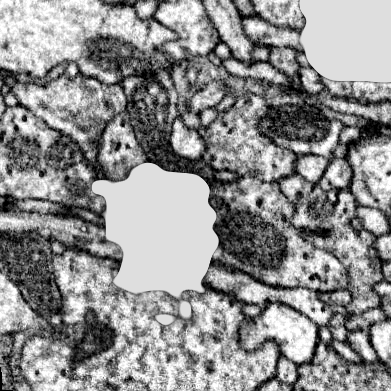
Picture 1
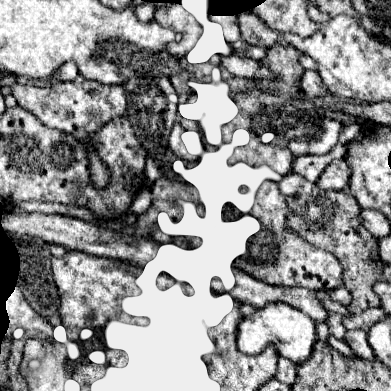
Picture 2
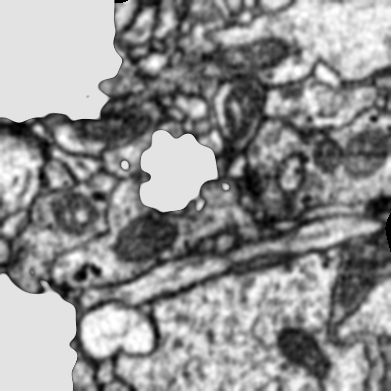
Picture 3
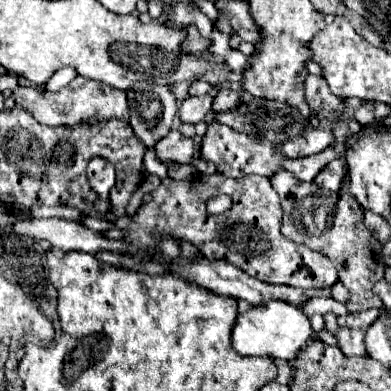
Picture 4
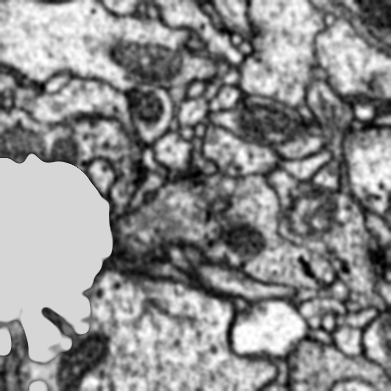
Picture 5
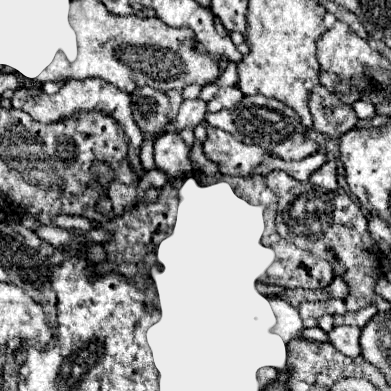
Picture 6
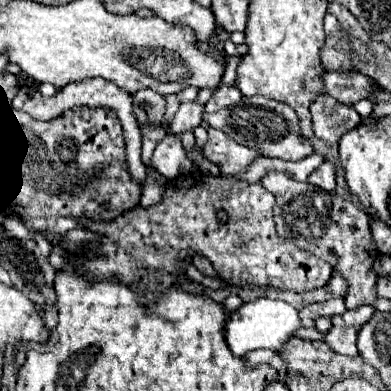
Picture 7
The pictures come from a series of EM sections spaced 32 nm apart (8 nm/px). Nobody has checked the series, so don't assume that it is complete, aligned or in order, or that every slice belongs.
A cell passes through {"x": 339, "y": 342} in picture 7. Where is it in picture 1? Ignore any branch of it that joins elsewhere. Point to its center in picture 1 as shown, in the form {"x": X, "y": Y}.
{"x": 360, "y": 341}

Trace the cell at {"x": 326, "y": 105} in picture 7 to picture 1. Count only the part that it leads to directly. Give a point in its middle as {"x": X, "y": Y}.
{"x": 311, "y": 80}

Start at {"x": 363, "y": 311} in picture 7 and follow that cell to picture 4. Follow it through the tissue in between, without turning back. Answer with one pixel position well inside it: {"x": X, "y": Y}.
{"x": 363, "y": 320}

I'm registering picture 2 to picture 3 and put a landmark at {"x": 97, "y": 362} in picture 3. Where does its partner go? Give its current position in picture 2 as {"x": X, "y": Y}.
{"x": 293, "y": 362}

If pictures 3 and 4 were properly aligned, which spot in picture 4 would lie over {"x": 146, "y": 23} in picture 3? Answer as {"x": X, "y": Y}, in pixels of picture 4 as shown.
{"x": 244, "y": 23}

